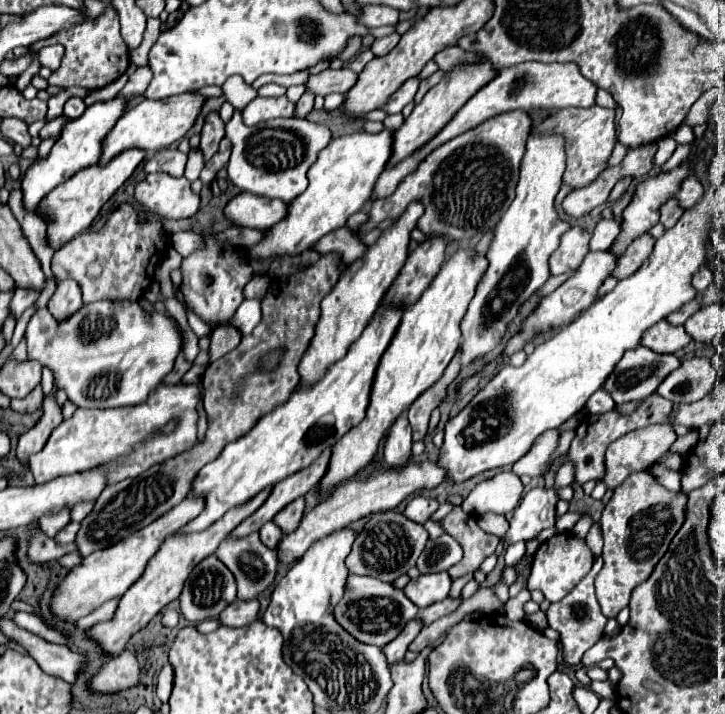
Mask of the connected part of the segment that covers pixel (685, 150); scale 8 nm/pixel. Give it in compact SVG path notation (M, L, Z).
M694 141L690 144L678 145L672 157L661 167L661 171L669 171L679 165L681 160L685 159L685 156L688 156L691 148L694 145Z

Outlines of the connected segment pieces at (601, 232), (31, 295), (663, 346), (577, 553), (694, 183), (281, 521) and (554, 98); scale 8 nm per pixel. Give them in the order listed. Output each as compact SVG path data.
M602 219L592 233L590 251L608 251L614 245L618 233L620 233L620 225L614 219Z
M16 287L14 299L10 303L10 313L14 313L16 317L20 317L20 313L24 309L28 309L38 297L40 297L40 289L20 289L20 287Z
M660 321L656 325L652 325L652 329L644 331L644 337L640 339L640 345L656 351L656 353L676 353L680 349L684 349L690 343L690 335L684 331L684 327L674 327L666 321Z
M558 533L550 541L542 543L532 559L532 573L528 577L528 589L540 589L550 603L564 599L590 571L592 553L588 545L576 539L572 533Z
M692 175L692 177L688 177L688 179L684 179L680 183L680 189L678 189L678 193L676 193L674 199L678 201L678 205L684 211L688 211L688 209L692 209L696 205L696 201L702 197L702 193L704 193L702 183Z
M300 497L300 499L292 501L290 505L286 505L286 507L274 517L274 521L276 521L276 525L278 525L284 533L292 533L292 531L298 527L302 515L304 515L304 497Z
M530 61L530 63L520 63L520 65L514 65L514 67L508 67L508 69L502 69L498 71L496 79L492 83L488 83L486 87L482 87L454 117L452 121L436 135L432 137L424 147L420 147L418 151L414 151L412 155L408 155L406 159L402 159L400 163L392 165L392 167L386 167L378 179L376 179L376 185L374 185L374 191L372 191L372 197L370 201L376 201L376 199L382 199L384 195L390 195L392 191L396 191L398 183L404 181L404 177L408 177L412 171L418 169L420 161L424 161L424 157L428 157L436 147L440 147L442 143L462 135L464 131L480 125L482 121L490 119L490 117L496 117L500 113L506 113L506 111L514 111L514 109L564 109L564 107L592 107L596 101L596 91L598 87L588 81L586 77L580 77L580 71L576 65L572 63L536 63L536 61Z

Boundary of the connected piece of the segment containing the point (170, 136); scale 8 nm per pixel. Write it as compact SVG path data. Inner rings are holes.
M182 93L182 95L176 95L176 97L168 97L164 101L142 99L140 103L132 105L120 117L120 121L114 125L114 129L108 133L108 137L104 141L100 165L106 165L112 157L116 157L118 153L122 153L124 149L138 147L138 149L144 149L148 153L154 153L158 149L164 149L164 147L180 141L192 129L192 125L196 123L204 101L206 101L204 95L198 95L198 93Z

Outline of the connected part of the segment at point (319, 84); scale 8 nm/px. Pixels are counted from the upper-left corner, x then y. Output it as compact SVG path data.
M348 67L342 69L326 69L318 75L310 75L308 89L316 95L328 95L328 93L348 93L352 85L358 81L358 75L350 71Z

